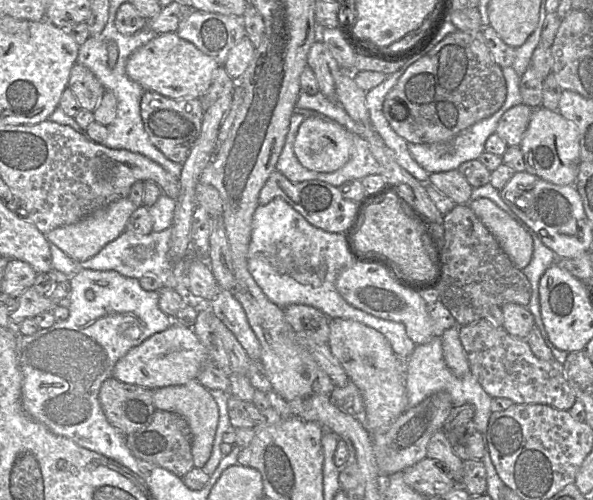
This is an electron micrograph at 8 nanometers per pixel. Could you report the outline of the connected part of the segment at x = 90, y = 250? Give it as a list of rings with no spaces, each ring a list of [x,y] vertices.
[[[128,197],[122,198],[94,211],[74,224],[57,227],[44,235],[49,243],[58,246],[70,258],[83,262],[95,256],[126,230],[127,221],[136,208]]]

